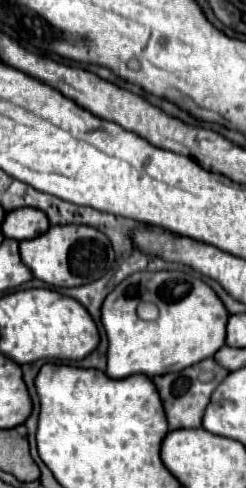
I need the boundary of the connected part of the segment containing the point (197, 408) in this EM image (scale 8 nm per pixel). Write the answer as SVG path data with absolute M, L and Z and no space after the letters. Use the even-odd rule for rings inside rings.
M206 358L206 360L202 360L202 362L194 364L194 366L184 368L182 372L154 376L152 380L154 380L156 388L158 388L160 398L162 398L170 430L200 426L202 424L202 416L204 416L204 408L210 402L210 394L214 392L214 388L222 382L222 378L226 374L228 374L228 370L220 368L212 358Z

